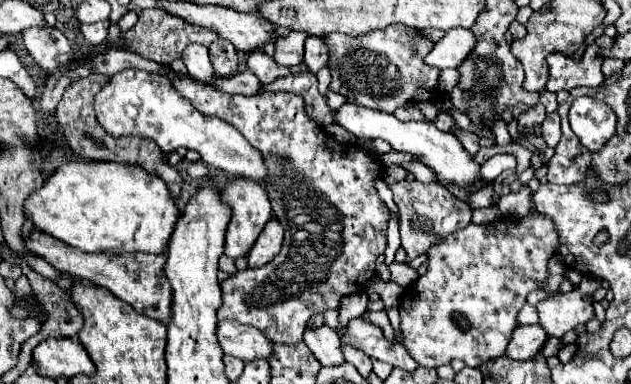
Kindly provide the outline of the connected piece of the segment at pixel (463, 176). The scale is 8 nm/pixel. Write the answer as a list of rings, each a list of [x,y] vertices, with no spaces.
[[[344,103],[334,113],[334,121],[340,127],[344,127],[346,131],[350,131],[356,139],[376,139],[376,137],[380,137],[380,139],[388,141],[392,145],[392,149],[416,155],[424,165],[428,165],[428,167],[432,167],[436,171],[440,181],[456,183],[460,187],[464,187],[466,191],[470,191],[470,185],[474,185],[480,179],[478,163],[472,161],[472,157],[466,153],[462,143],[454,135],[440,131],[434,123],[400,121],[398,117],[394,117],[390,113],[380,113],[380,111],[366,109],[366,107],[354,105],[354,103]]]

